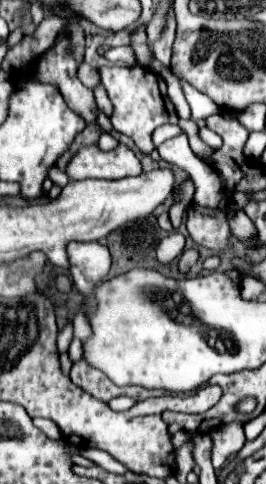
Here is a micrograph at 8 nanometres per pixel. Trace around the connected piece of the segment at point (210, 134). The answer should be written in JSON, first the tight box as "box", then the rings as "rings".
{"box":[199,127,222,149],"rings":[[[202,127],[199,129],[199,136],[203,142],[211,146],[214,149],[218,149],[222,146],[222,139],[215,132],[208,127]]]}

